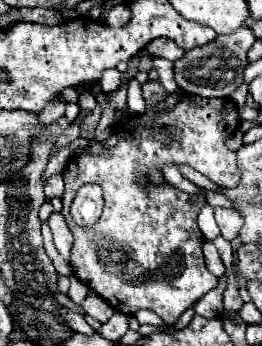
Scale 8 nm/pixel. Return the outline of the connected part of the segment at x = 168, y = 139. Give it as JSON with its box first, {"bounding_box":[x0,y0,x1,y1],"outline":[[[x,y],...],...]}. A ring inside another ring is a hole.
{"bounding_box":[62,81,240,325],"outline":[[[146,81],[142,87],[142,95],[146,101],[146,111],[142,115],[130,115],[120,125],[112,125],[110,137],[104,141],[108,145],[106,157],[94,157],[88,153],[74,153],[64,167],[64,195],[62,195],[62,215],[74,235],[74,245],[70,251],[70,265],[74,275],[92,287],[102,299],[106,299],[114,311],[134,315],[140,309],[150,309],[158,313],[166,325],[174,325],[176,319],[192,307],[198,299],[202,299],[210,289],[218,285],[218,277],[214,277],[206,265],[202,255],[204,237],[198,229],[196,217],[198,211],[206,205],[206,191],[200,193],[184,193],[172,187],[168,181],[154,185],[148,175],[152,169],[162,171],[164,165],[190,165],[192,169],[206,175],[210,181],[226,187],[236,187],[240,181],[240,171],[236,165],[236,153],[226,147],[226,139],[232,137],[238,129],[238,109],[232,99],[202,99],[192,93],[180,91],[178,103],[170,109],[158,111],[158,105],[166,101],[170,95],[158,81]],[[138,175],[144,177],[144,187],[138,183]],[[84,183],[95,183],[104,189],[104,211],[92,227],[80,227],[72,223],[70,205],[76,191]]]}

